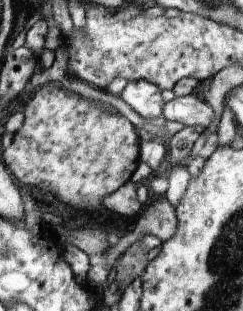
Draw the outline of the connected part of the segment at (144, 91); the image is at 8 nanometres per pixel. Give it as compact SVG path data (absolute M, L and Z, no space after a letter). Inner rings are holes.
M129 81L120 97L146 120L162 116L164 105L162 90L155 83L147 81Z

